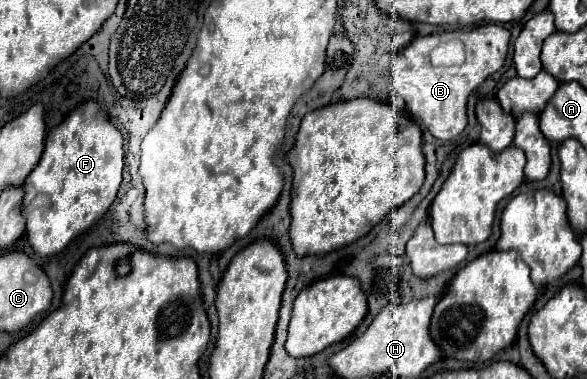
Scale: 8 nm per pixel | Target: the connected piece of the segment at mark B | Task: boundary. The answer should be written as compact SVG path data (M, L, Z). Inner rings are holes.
M486 24L468 32L438 32L432 36L416 36L392 62L390 78L392 92L396 92L408 106L414 120L430 130L438 140L456 138L468 124L466 100L490 74L502 68L510 44L510 32L498 24ZM460 40L464 46L464 62L460 66L432 66L430 52L446 42Z

